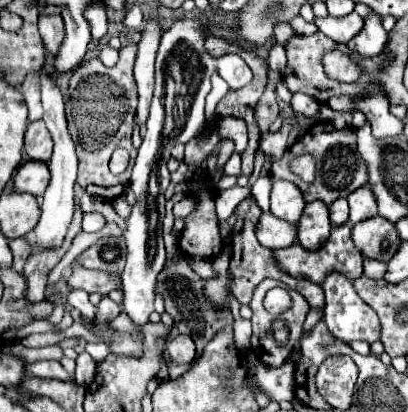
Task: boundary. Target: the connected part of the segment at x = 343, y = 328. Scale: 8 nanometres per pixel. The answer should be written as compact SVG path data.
M333 272L329 274L329 278L321 284L321 288L325 290L325 324L331 330L333 336L341 338L343 342L353 342L353 340L365 340L369 344L377 342L381 336L381 326L379 326L379 316L377 312L365 304L359 294L355 292L351 280L347 280L343 274Z

